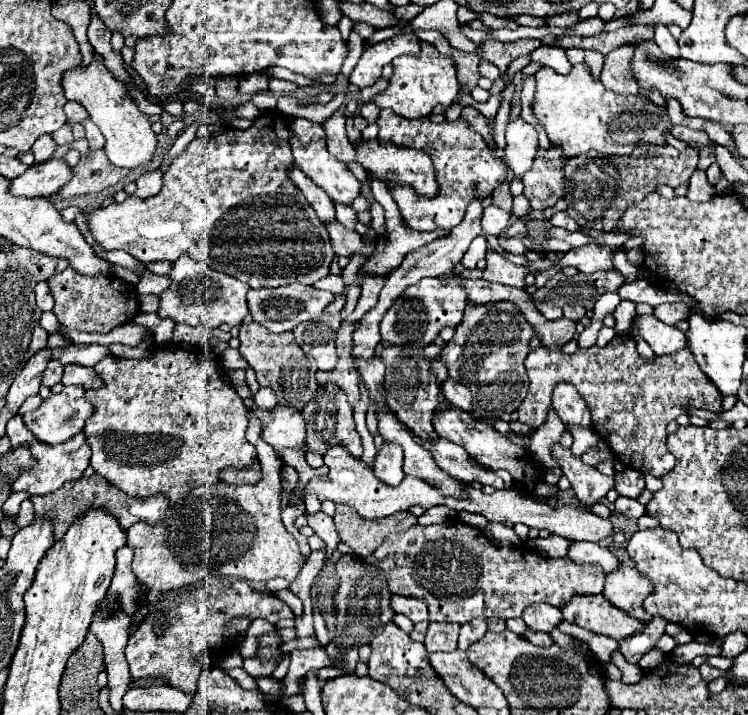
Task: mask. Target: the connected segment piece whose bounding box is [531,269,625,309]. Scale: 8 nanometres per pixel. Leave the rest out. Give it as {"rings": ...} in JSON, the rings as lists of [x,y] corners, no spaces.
{"rings":[[[561,271],[553,275],[545,287],[533,293],[533,301],[547,301],[557,307],[563,305],[583,305],[591,309],[597,299],[607,291],[617,291],[625,283],[625,277],[619,271],[595,271],[591,275],[577,273],[575,277],[565,277]]]}

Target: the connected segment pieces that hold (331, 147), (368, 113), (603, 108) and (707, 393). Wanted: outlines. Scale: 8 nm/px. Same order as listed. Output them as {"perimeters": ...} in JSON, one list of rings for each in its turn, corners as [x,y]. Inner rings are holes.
{"perimeters":[[[[335,111],[325,123],[325,139],[327,139],[327,151],[333,153],[337,159],[341,159],[343,163],[349,163],[355,159],[355,149],[351,145],[351,141],[347,139],[347,131],[345,131],[345,113],[343,111]]],[[[373,97],[361,107],[361,115],[367,119],[367,123],[375,123],[377,121],[377,117],[379,117],[379,107],[375,105],[375,101],[373,101]]],[[[587,63],[573,65],[573,69],[567,75],[561,75],[549,67],[543,67],[537,75],[537,91],[535,91],[535,103],[533,111],[539,121],[547,129],[549,141],[561,145],[563,153],[567,157],[583,155],[589,151],[599,151],[601,155],[631,155],[635,145],[667,145],[665,133],[671,131],[671,121],[667,117],[665,107],[653,105],[645,95],[615,95],[615,91],[607,91],[599,79],[591,75],[591,69]]],[[[615,335],[605,347],[595,345],[589,349],[577,349],[573,355],[537,347],[527,355],[525,369],[529,375],[529,393],[517,411],[521,423],[539,427],[547,419],[555,385],[567,381],[575,385],[585,399],[591,411],[593,431],[599,439],[609,443],[613,455],[627,467],[653,477],[663,477],[665,471],[675,465],[675,459],[665,447],[665,427],[669,421],[689,409],[723,413],[723,395],[719,395],[719,389],[711,379],[699,371],[689,349],[647,361],[637,353],[631,335]]]]}

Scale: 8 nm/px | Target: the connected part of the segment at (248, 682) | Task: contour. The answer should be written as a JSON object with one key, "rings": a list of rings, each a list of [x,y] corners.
{"rings":[[[235,667],[235,669],[229,669],[227,671],[231,677],[235,677],[235,681],[243,687],[243,689],[257,689],[257,683],[255,679],[243,669],[243,667]]]}

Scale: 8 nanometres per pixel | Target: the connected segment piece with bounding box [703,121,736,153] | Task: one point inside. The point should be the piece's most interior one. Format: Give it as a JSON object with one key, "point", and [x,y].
{"point":[717,132]}

